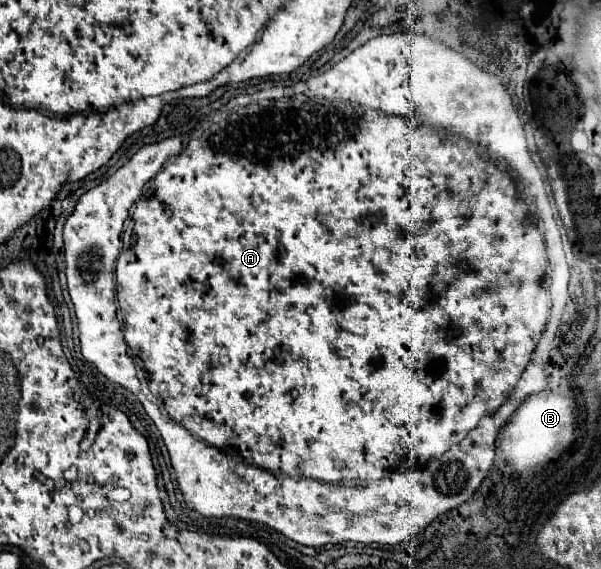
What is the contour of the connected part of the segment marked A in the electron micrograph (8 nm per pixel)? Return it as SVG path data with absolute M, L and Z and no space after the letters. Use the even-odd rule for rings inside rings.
M396 32L396 34L382 34L382 36L378 36L378 38L372 38L372 40L370 40L370 42L366 42L366 44L364 44L364 46L360 46L360 48L358 48L358 50L354 50L354 52L352 52L352 54L350 54L350 56L348 56L348 58L344 58L344 60L340 60L340 62L338 62L338 64L334 64L334 66L332 66L332 68L330 68L330 70L328 70L328 72L324 72L324 74L322 74L322 76L316 76L316 78L310 78L310 80L306 80L306 81L299 81L299 82L297 82L297 83L295 83L295 84L294 84L294 85L292 85L292 86L288 86L288 87L286 87L286 88L280 88L280 87L279 87L279 86L272 86L272 87L270 87L270 88L267 88L267 89L263 89L263 90L260 90L260 91L257 91L257 92L255 92L255 93L253 93L253 94L252 94L252 95L251 95L251 94L241 94L241 95L239 95L239 96L236 96L236 97L234 97L234 98L232 98L232 100L230 100L230 106L228 106L228 104L226 104L226 106L222 106L222 108L220 108L220 110L218 110L218 112L214 112L214 116L212 116L212 120L208 120L208 122L200 122L200 124L198 124L198 126L196 126L196 128L194 128L194 130L192 130L192 134L190 134L190 140L188 140L188 144L186 144L186 146L184 146L184 148L182 148L182 140L180 140L180 136L172 136L172 138L166 138L166 140L162 140L162 142L156 142L156 144L146 144L146 146L142 146L142 148L140 148L140 150L138 150L138 152L136 152L136 154L134 154L134 156L132 156L132 158L130 158L130 160L128 160L128 162L126 162L126 164L124 164L124 166L122 166L122 168L120 168L120 170L116 170L116 172L114 172L114 174L112 174L112 176L110 176L110 178L108 178L108 180L106 180L106 182L102 182L102 184L100 184L100 186L94 186L94 188L92 188L92 190L88 190L88 192L86 192L86 194L82 194L82 198L80 198L80 200L78 200L78 204L76 204L76 208L74 208L74 212L72 212L72 214L70 214L70 216L68 216L68 220L66 220L66 224L64 224L64 254L66 254L66 266L68 266L68 268L66 268L66 278L68 278L68 292L70 292L70 298L72 298L72 304L74 304L74 312L76 312L76 318L78 318L78 328L80 328L80 344L82 344L82 356L84 356L84 358L86 358L86 362L90 362L90 364L92 364L92 366L94 366L94 368L96 368L96 370L98 370L98 372L102 372L102 374L104 374L104 376L106 376L106 378L108 378L108 380L112 380L112 382L114 382L114 384L120 384L120 386L124 386L124 388L126 388L126 390L130 390L130 392L132 392L132 394L134 394L134 396L136 396L136 398L138 398L138 400L140 400L140 402L142 402L142 406L144 406L144 410L146 410L146 414L148 414L148 416L150 416L150 418L152 418L152 422L154 422L154 424L156 424L156 426L158 426L158 430L160 430L160 434L162 434L162 440L164 440L164 442L166 442L166 448L168 448L168 452L170 452L170 460L172 460L172 466L174 466L174 472L176 472L176 480L178 480L178 486L180 486L180 492L182 492L182 496L184 496L184 502L186 502L186 506L188 506L188 508L190 508L190 510L192 510L192 512L198 512L198 514L202 514L202 516L206 516L206 518L240 518L240 520L250 520L250 522L258 522L258 524L266 524L266 526L270 526L270 528L272 528L272 530L278 530L278 532L280 532L280 534L284 534L284 536L288 536L288 538L290 538L290 540L294 540L294 542L298 542L298 544L302 544L302 546L314 546L314 548L318 548L318 546L324 546L324 544L340 544L340 542L346 542L346 540L352 540L352 542L364 542L364 544L372 544L372 542L376 542L376 544L389 544L389 545L392 545L392 546L393 546L393 545L395 545L395 544L399 544L399 543L401 543L401 542L402 542L402 541L404 541L404 540L408 540L408 539L410 539L410 538L411 538L411 537L412 537L412 536L414 536L414 534L418 534L418 532L420 532L420 530L422 530L422 528L426 528L426 526L428 526L428 524L430 524L430 522L432 522L432 520L436 520L436 518L438 518L438 516L440 516L440 514L446 514L446 512L450 512L450 510L454 510L454 508L458 508L458 506L460 506L460 504L464 504L464 502L466 502L466 500L468 500L468 498L470 498L470 496L472 496L472 494L474 494L474 492L476 492L476 490L478 490L478 486L480 486L480 482L482 482L482 480L484 480L484 478L486 478L486 474L488 474L488 470L490 470L490 468L492 468L492 460L494 460L494 448L496 448L496 444L494 444L494 442L496 442L496 432L498 432L498 428L500 428L500 426L502 426L502 424L506 424L506 422L508 422L508 418L510 418L510 416L512 416L512 414L514 414L514 412L516 412L516 408L518 408L518 406L520 406L520 402L524 402L524 400L526 400L526 398L528 398L528 396L530 396L530 394L534 394L534 392L540 392L540 390L544 390L544 388L546 388L546 376L544 376L544 368L542 368L542 362L530 362L530 358L532 358L532 352L534 352L534 348L536 348L536 344L538 344L538 340L540 340L540 336L542 336L542 332L544 332L544 326L546 326L546 322L548 322L548 310L546 310L546 306L542 306L542 304L536 304L536 294L538 294L538 290L540 290L540 286L542 286L542 280L544 280L544 274L546 274L546 266L548 266L548 256L546 256L546 246L548 246L548 254L550 254L550 266L552 266L552 286L550 286L550 292L552 292L552 298L568 298L568 294L566 294L566 286L568 286L568 266L566 266L566 262L564 262L564 254L562 254L562 242L560 242L560 234L546 234L546 244L544 244L544 232L542 232L542 228L540 228L540 226L538 226L538 222L536 222L536 220L532 220L532 218L530 218L530 214L528 214L528 206L526 206L526 202L524 202L524 200L522 200L522 198L520 198L520 192L518 192L518 188L516 188L516 184L514 184L514 180L512 180L512 176L510 176L510 172L508 172L508 166L506 166L506 162L498 162L498 160L492 160L492 158L490 158L490 156L488 156L488 152L486 152L486 150L484 150L484 148L480 148L480 146L478 146L478 144L480 144L480 146L486 146L486 148L488 148L488 152L490 152L490 154L492 154L492 156L500 156L500 158L504 158L504 160L506 160L506 162L508 162L508 166L512 166L512 168L516 168L516 170L518 170L518 172L520 172L520 176L524 176L524 178L526 178L526 180L528 180L528 178L540 178L540 176L538 176L538 170L536 170L536 166L534 166L534 164L532 164L532 160L530 160L530 154L528 154L528 148L526 148L526 134L524 134L524 128L522 128L522 122L520 122L520 116L518 116L518 112L516 112L516 108L514 108L514 104L512 104L512 98L510 98L510 94L508 94L508 92L506 92L506 88L504 88L504 86L502 86L502 82L500 82L500 78L498 78L498 76L494 76L494 74L488 74L488 72L484 72L484 70L480 70L480 68L478 68L478 66L476 66L476 64L472 64L472 62L470 62L470 60L468 60L468 58L466 58L466 56L464 56L464 54L460 54L460 52L456 52L456 50L452 50L452 48L448 48L448 46L444 46L444 44L442 44L442 42L436 42L436 40L432 40L432 38L428 38L428 36L418 36L418 34L404 34L404 32ZM172 156L176 156L176 160L172 160L172 162L170 162L170 164L166 164L166 166L164 166L164 162L166 162L166 160L168 160L168 158L172 158ZM128 214L130 214L130 220L128 220L128 228L126 228L126 240L128 240L128 242L126 242L126 246L124 246L124 250L122 250L122 252L120 252L120 248L121 248L121 245L122 245L122 243L121 243L121 238L120 238L120 236L121 236L121 234L122 234L122 226L124 226L124 220L126 220L126 218L128 218ZM116 256L118 256L118 264L116 264L116 282L118 282L118 304L120 304L120 322L122 322L122 326L124 326L124 338L126 338L126 340L124 340L124 338L122 338L122 326L120 326L120 322L118 322L118 318L116 318L116 286L114 286L114 262L116 262ZM136 370L137 370L137 374L138 374L138 375L142 375L142 376L143 376L143 375L144 375L144 376L145 376L145 378L141 378L141 380L145 380L145 381L141 381L141 385L142 385L142 388L143 388L143 389L144 389L144 391L143 391L143 392L144 392L144 393L145 393L145 395L146 395L146 396L147 396L147 398L146 398L146 396L144 396L144 394L142 394L142 390L140 390L140 380L138 380L138 378L136 378ZM486 414L492 414L492 416L488 416L488 422L490 422L490 424L486 424L486 426L482 426L482 428L478 428L478 430L474 430L474 428L476 428L476 426L478 426L478 422L480 422L480 418L482 418L482 416L486 416ZM266 470L270 470L270 472L274 472L274 474L282 474L282 476L304 476L304 478L298 478L298 480L296 480L296 478L278 478L278 476L274 476L274 474L270 474L270 472L266 472Z

